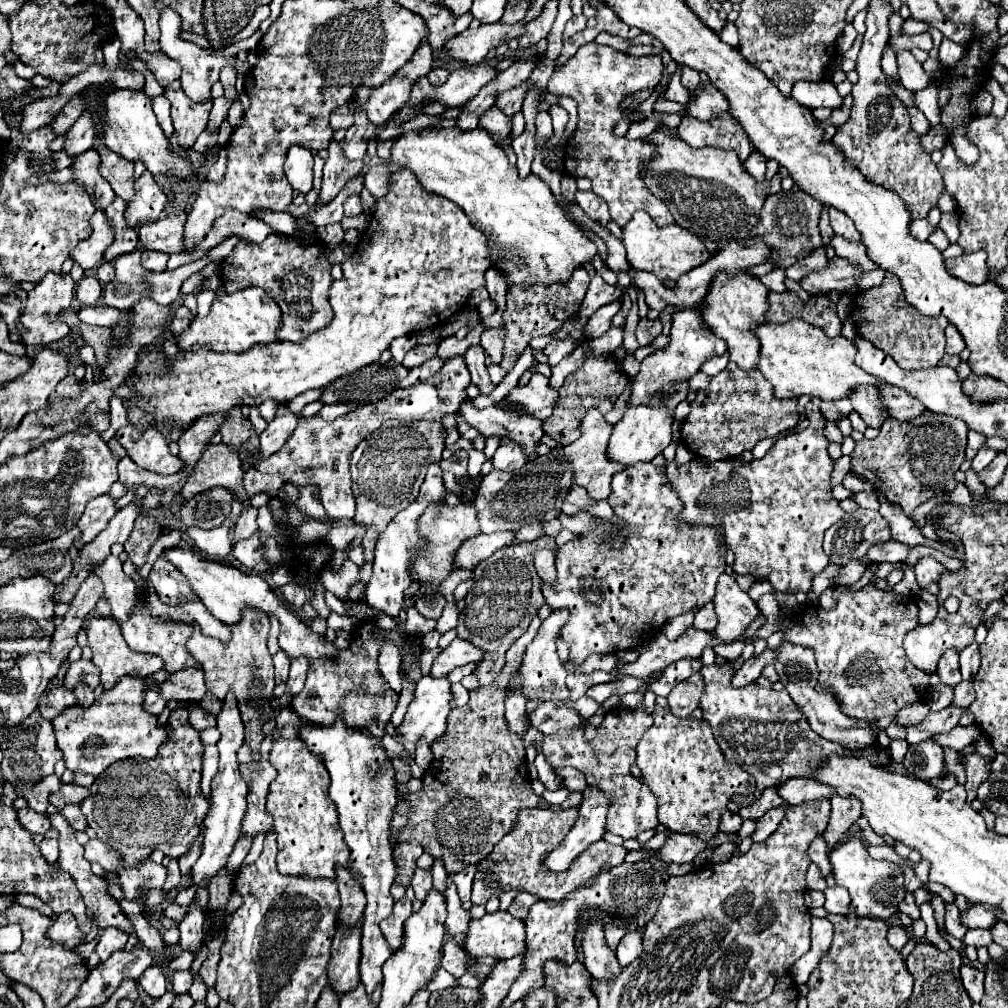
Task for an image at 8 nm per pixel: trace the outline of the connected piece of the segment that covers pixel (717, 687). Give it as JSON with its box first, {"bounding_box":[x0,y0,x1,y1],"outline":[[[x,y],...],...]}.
{"bounding_box":[700,664,848,794],"outline":[[[716,664],[700,668],[700,676],[704,678],[700,708],[724,756],[754,776],[758,794],[768,786],[780,784],[780,780],[788,780],[788,776],[812,776],[830,752],[848,752],[838,744],[820,740],[786,690],[764,690],[754,682],[744,688],[732,688],[732,674],[726,666],[720,668]]]}

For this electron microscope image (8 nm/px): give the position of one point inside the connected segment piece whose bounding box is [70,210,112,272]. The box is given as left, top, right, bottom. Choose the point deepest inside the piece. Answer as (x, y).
(88, 254)

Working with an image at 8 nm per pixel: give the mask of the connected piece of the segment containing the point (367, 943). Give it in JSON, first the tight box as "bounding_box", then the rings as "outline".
{"bounding_box":[298,716,398,994],"outline":[[[338,716],[334,724],[306,724],[298,730],[300,740],[308,746],[310,752],[318,754],[330,774],[330,798],[336,802],[340,814],[340,826],[344,830],[344,840],[350,846],[352,854],[352,872],[360,882],[368,904],[364,908],[362,920],[362,944],[360,944],[360,982],[366,992],[372,994],[374,988],[382,982],[382,966],[394,954],[394,950],[386,944],[380,932],[380,920],[392,914],[394,898],[390,888],[398,874],[398,866],[394,862],[394,852],[390,844],[390,822],[396,808],[396,772],[390,758],[386,756],[382,744],[364,728],[350,728]]]}

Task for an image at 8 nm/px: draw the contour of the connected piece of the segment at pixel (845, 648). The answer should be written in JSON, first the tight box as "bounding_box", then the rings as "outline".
{"bounding_box":[756,584,930,728],"outline":[[[866,584],[856,592],[850,586],[836,586],[834,600],[836,604],[830,610],[822,606],[798,610],[790,622],[780,620],[780,606],[774,604],[774,596],[764,594],[756,604],[766,620],[756,630],[756,638],[782,632],[782,642],[812,648],[820,672],[818,684],[840,702],[842,712],[858,720],[868,720],[870,724],[876,720],[886,728],[900,708],[924,700],[928,692],[930,676],[920,672],[902,648],[906,632],[918,624],[916,598],[898,596]]]}

